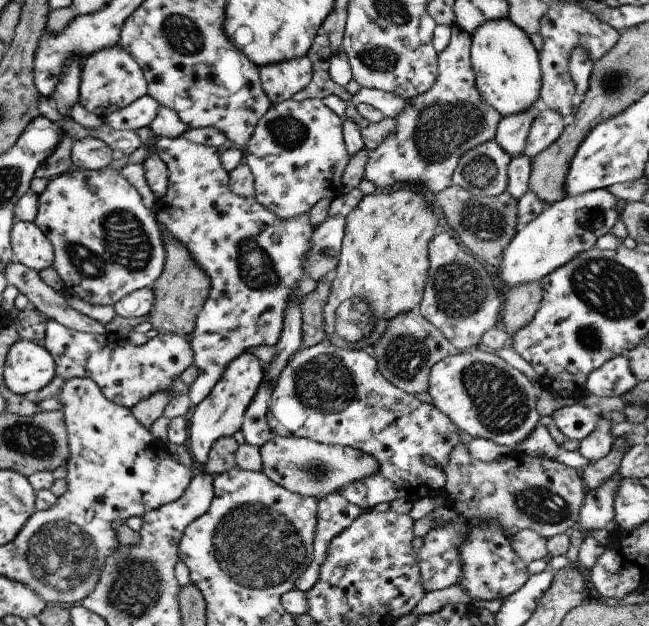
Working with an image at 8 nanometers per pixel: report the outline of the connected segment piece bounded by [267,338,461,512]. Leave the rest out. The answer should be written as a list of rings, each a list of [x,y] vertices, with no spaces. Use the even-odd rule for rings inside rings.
[[[324,339],[318,344],[312,345],[311,347],[300,347],[286,363],[286,366],[282,369],[279,374],[277,381],[275,382],[273,393],[269,400],[268,409],[268,424],[272,434],[274,436],[286,436],[294,435],[295,437],[306,437],[319,443],[326,443],[327,445],[350,445],[352,448],[358,449],[359,451],[365,452],[366,454],[372,455],[378,459],[379,469],[376,474],[370,475],[361,481],[353,482],[346,486],[345,489],[339,490],[336,493],[342,494],[344,498],[347,498],[352,504],[358,505],[364,512],[366,510],[374,508],[376,504],[380,502],[392,502],[398,498],[404,498],[408,502],[416,502],[421,498],[433,497],[436,494],[441,494],[444,488],[445,482],[447,481],[443,467],[448,462],[453,448],[461,442],[461,434],[459,428],[450,420],[446,414],[444,414],[434,403],[420,402],[415,395],[411,395],[401,388],[398,388],[394,383],[391,383],[387,378],[382,376],[377,367],[378,362],[376,359],[370,356],[365,349],[349,349],[337,347],[330,339]],[[428,455],[436,460],[436,465],[428,466],[423,461],[423,456]]]

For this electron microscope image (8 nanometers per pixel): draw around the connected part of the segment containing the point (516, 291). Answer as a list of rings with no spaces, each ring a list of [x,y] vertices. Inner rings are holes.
[[[528,281],[510,287],[505,294],[506,304],[504,304],[504,314],[502,314],[501,321],[510,336],[534,318],[538,307],[541,306],[542,297],[541,281]]]

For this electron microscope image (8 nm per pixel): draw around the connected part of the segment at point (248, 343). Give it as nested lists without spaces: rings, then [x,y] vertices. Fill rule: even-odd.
[[[159,137],[154,150],[169,170],[166,194],[154,208],[160,230],[185,246],[191,260],[211,280],[210,294],[198,313],[189,340],[193,365],[199,370],[199,375],[189,386],[189,399],[191,404],[197,405],[210,394],[228,363],[237,355],[246,352],[248,347],[274,346],[280,340],[289,296],[297,284],[308,277],[305,260],[316,226],[311,226],[308,213],[284,220],[262,206],[255,197],[234,194],[229,187],[229,172],[224,170],[216,147],[198,144],[184,137]]]

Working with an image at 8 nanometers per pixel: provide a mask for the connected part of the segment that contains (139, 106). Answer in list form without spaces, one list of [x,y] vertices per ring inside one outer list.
[[[146,94],[122,110],[114,111],[104,119],[104,124],[114,130],[137,131],[149,127],[156,118],[161,104]]]

